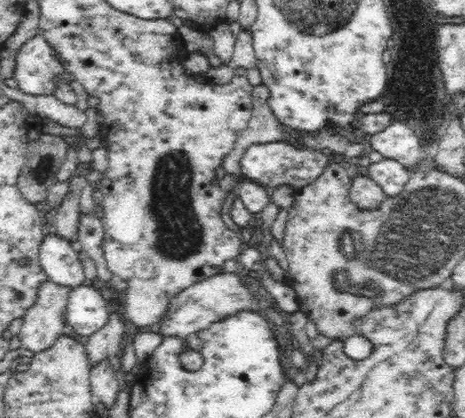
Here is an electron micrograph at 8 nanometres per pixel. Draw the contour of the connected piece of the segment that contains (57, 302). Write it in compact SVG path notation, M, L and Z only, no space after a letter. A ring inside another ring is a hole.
M46 281L38 287L37 303L21 317L22 327L18 338L21 347L34 353L48 349L65 332L63 315L71 288Z

